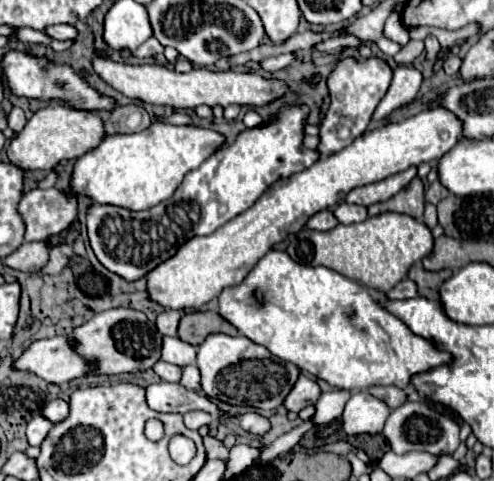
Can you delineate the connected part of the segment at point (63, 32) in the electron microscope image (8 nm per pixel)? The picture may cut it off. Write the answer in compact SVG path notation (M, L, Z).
M53 25L53 27L47 27L45 29L45 35L63 41L63 39L73 39L77 35L77 31L71 25Z

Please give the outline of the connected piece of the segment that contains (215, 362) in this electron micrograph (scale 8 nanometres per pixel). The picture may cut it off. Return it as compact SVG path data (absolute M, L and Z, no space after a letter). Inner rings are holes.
M211 333L199 345L199 349L197 349L197 369L201 373L203 393L209 399L239 401L235 405L245 405L245 407L253 407L253 409L275 409L275 407L279 407L283 403L283 399L287 397L287 393L291 391L291 387L295 385L297 377L299 377L299 369L293 363L281 361L279 357L271 355L265 347L249 341L243 335L229 337L229 335L223 335L223 333Z

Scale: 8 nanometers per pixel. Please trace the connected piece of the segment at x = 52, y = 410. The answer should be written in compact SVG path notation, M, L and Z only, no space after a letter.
M63 399L49 401L49 405L45 405L45 409L41 411L41 415L47 421L51 421L51 423L59 423L59 421L63 421L69 415L69 405Z

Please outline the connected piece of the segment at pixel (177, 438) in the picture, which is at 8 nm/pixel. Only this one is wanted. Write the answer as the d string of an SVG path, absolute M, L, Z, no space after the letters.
M173 435L169 441L169 453L171 458L179 465L188 464L196 454L196 446L185 435Z

